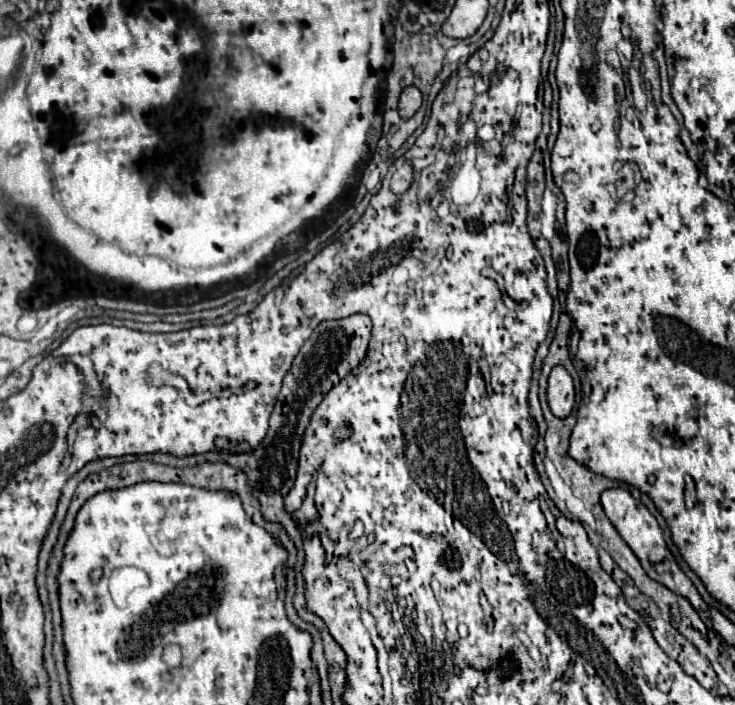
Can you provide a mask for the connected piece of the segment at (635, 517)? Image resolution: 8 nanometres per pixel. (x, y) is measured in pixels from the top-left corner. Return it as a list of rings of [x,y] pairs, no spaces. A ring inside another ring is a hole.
[[[608,489],[608,491],[602,493],[602,507],[604,507],[608,519],[612,521],[612,525],[616,527],[616,531],[620,533],[620,537],[628,543],[628,547],[640,559],[640,563],[642,563],[644,571],[650,575],[650,579],[654,579],[654,581],[662,583],[664,587],[668,587],[670,591],[686,597],[690,603],[702,601],[702,597],[696,591],[696,587],[692,585],[692,581],[684,575],[684,571],[678,567],[676,559],[668,551],[658,521],[640,501],[636,501],[626,489]]]

